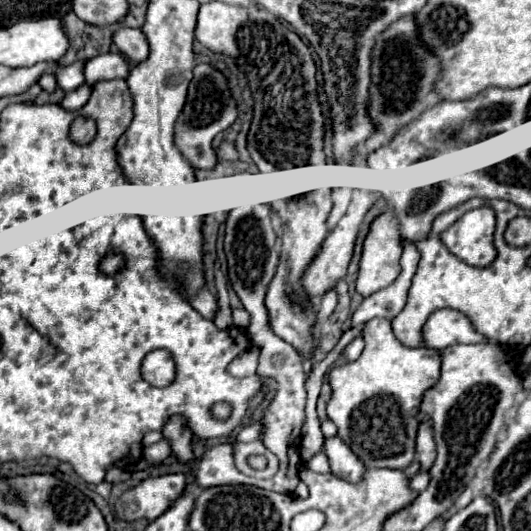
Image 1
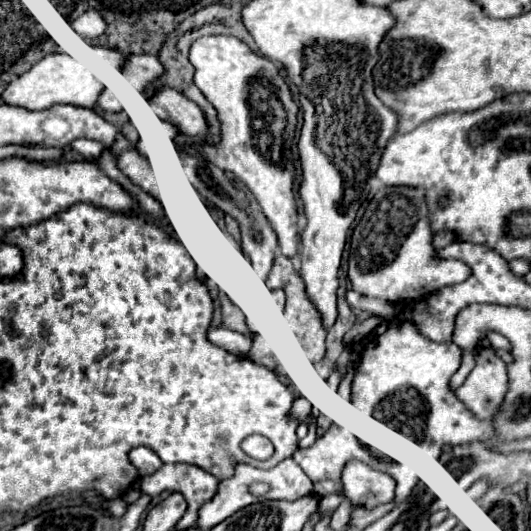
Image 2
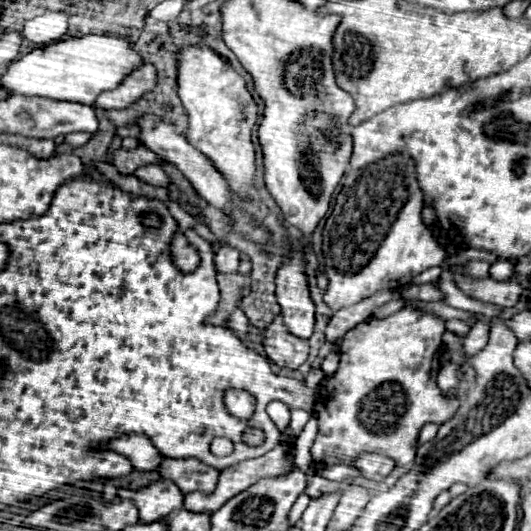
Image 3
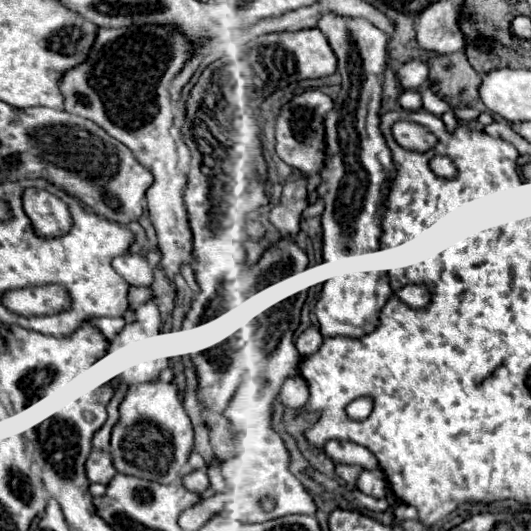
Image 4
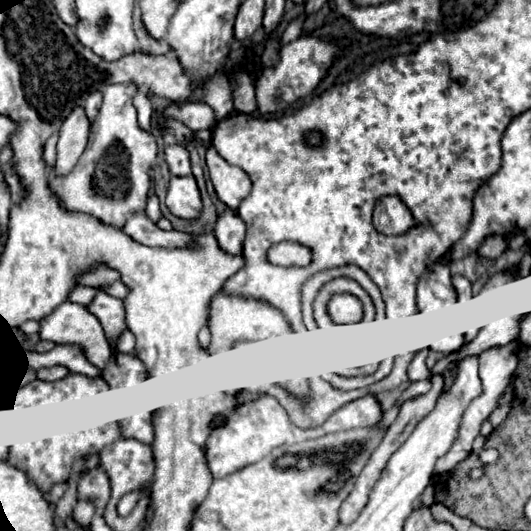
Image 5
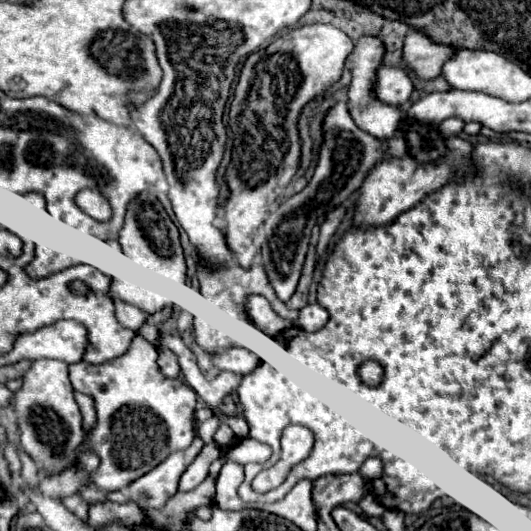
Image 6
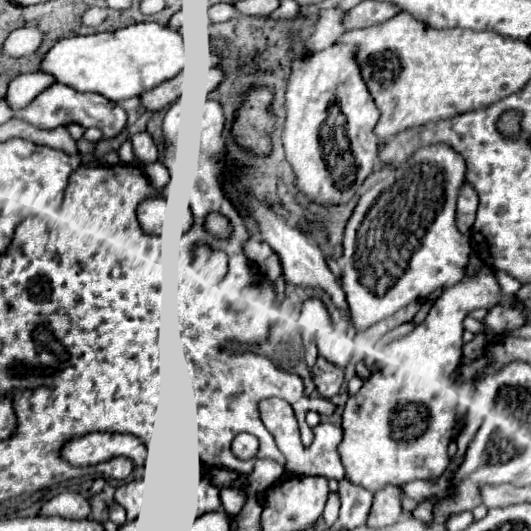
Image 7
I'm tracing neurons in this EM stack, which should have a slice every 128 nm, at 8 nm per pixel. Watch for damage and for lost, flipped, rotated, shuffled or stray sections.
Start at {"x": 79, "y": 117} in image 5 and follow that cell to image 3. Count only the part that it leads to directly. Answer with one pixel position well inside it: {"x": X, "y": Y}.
{"x": 354, "y": 498}

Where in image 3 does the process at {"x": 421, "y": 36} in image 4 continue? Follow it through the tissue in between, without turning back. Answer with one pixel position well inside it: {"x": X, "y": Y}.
{"x": 130, "y": 90}

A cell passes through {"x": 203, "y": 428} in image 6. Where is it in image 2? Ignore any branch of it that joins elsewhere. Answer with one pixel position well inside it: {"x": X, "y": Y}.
{"x": 302, "y": 406}

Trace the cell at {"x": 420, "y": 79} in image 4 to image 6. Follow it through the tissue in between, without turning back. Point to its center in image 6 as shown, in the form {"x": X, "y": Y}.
{"x": 393, "y": 87}

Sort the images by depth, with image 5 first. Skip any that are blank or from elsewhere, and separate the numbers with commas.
5, 7, 3, 2, 6, 1, 4

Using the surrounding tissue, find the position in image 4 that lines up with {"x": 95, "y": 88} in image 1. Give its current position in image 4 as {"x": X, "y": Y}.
{"x": 429, "y": 129}

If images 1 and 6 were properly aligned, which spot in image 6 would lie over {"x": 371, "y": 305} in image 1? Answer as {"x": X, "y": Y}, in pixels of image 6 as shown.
{"x": 151, "y": 324}

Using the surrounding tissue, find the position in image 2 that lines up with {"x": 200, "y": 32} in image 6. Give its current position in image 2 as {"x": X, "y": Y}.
{"x": 339, "y": 39}

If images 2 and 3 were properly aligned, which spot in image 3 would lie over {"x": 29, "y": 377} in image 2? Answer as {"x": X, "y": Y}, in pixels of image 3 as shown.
{"x": 22, "y": 374}

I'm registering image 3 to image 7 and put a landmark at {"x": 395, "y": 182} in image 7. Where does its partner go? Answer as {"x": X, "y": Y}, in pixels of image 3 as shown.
{"x": 363, "y": 168}

